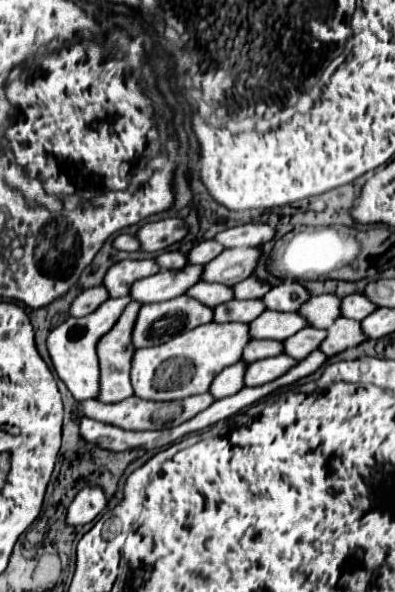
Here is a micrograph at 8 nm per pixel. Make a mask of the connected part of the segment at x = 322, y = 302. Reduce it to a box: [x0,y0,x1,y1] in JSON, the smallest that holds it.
[298,295,340,329]

